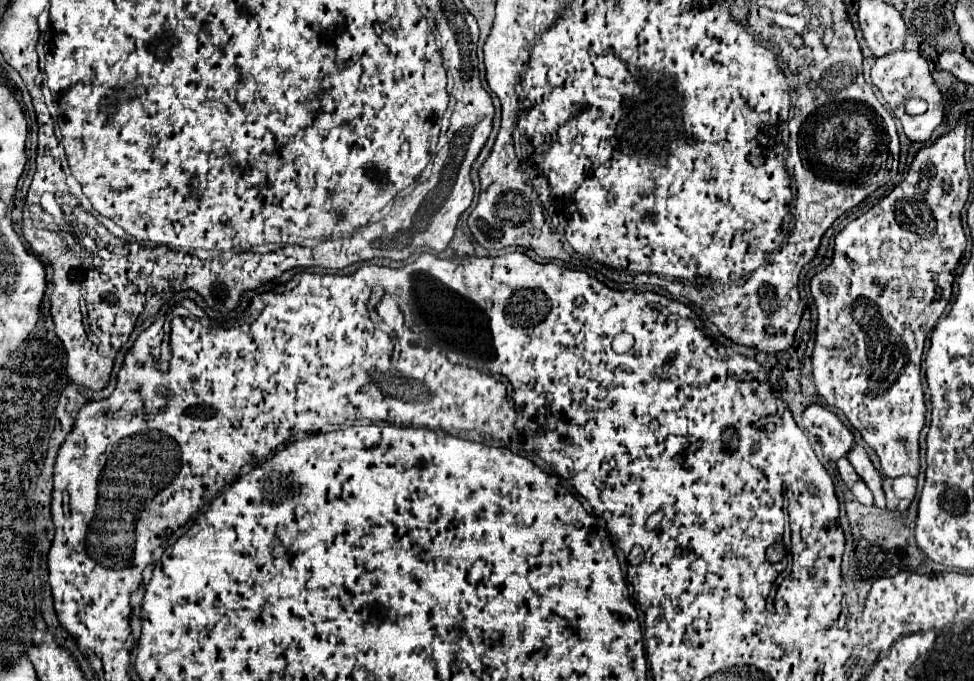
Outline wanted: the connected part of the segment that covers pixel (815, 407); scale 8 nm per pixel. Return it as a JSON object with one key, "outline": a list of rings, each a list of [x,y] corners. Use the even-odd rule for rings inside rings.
{"outline":[[[811,404],[803,412],[803,426],[811,436],[819,438],[827,460],[837,462],[839,458],[847,456],[847,452],[855,444],[853,432],[831,410],[819,404]]]}

